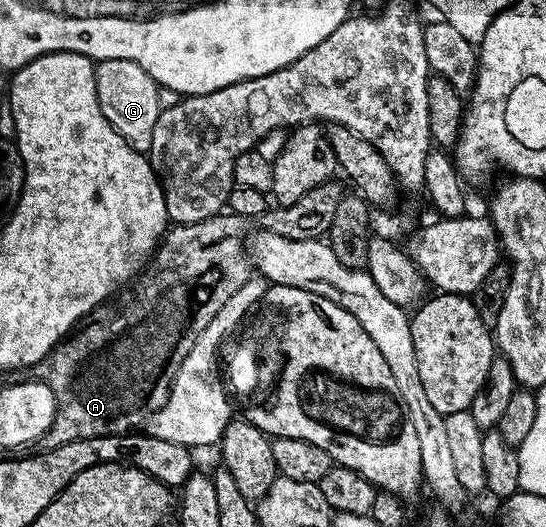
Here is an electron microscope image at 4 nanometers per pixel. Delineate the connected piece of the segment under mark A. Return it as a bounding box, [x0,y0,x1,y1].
[36,212,252,450]

